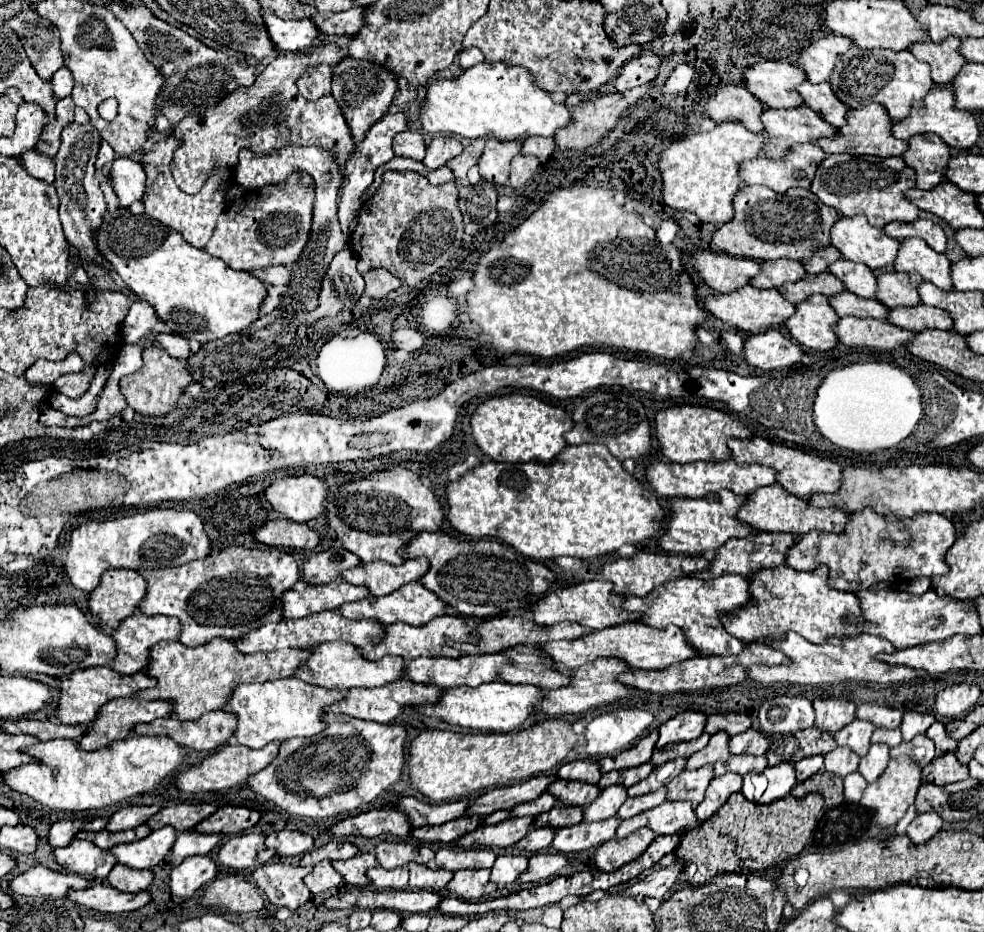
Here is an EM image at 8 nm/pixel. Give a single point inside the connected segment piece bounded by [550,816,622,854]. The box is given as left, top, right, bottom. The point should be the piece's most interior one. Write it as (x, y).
(585, 835)

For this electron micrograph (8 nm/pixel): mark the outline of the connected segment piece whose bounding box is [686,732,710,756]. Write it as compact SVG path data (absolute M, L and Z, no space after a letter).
M704 732L702 736L698 736L696 740L690 740L690 742L686 742L686 756L692 756L694 752L698 752L698 750L702 750L706 744L708 744L708 734Z

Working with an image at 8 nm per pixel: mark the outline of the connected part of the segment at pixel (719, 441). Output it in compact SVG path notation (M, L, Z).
M672 406L658 410L654 416L654 430L662 454L670 462L688 464L696 461L728 460L730 450L722 434L722 418L726 414L706 406Z

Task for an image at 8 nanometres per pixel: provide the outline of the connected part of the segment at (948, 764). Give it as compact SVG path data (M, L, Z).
M946 752L940 758L934 758L934 762L930 762L928 766L924 766L922 770L922 782L928 784L952 784L952 782L960 782L968 778L968 766L960 764L954 756L954 752Z

